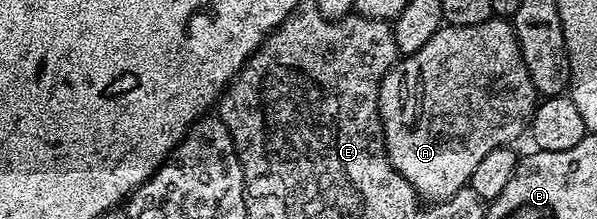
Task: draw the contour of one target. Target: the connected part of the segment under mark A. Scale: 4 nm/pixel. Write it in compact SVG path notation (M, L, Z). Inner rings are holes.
M493 16L482 24L470 24L469 26L445 24L440 27L438 32L434 32L434 36L430 36L430 40L426 40L426 44L422 44L422 48L418 48L418 52L403 55L396 65L388 69L387 76L382 80L380 85L380 119L384 125L384 143L388 159L403 178L410 180L410 184L425 203L445 202L447 198L454 196L471 183L474 172L478 169L478 164L482 164L482 160L486 156L490 156L490 152L494 152L499 146L511 147L512 141L523 130L525 133L529 129L532 114L536 111L537 105L538 95L530 80L530 72L526 72L526 64L522 60L522 52L516 39L516 29L512 27L511 21Z

